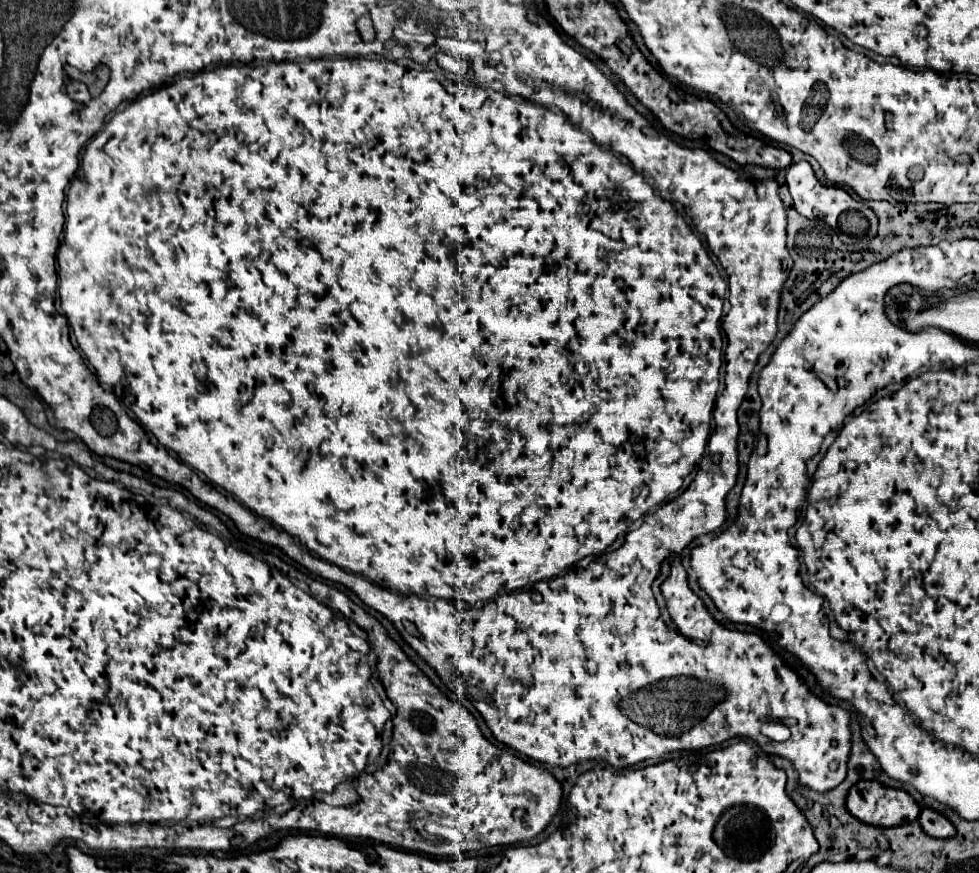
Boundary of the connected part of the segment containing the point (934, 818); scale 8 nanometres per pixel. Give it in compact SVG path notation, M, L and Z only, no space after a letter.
M922 809L920 817L918 817L918 823L920 823L920 827L924 827L924 833L928 833L934 839L954 837L952 823L932 809Z

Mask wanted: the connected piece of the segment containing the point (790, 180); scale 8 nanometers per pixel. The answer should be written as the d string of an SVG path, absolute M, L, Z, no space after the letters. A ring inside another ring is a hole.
M808 161L792 163L792 165L788 167L788 171L786 171L786 183L788 183L790 195L792 195L792 199L794 199L796 211L800 211L804 217L822 217L824 221L828 221L830 227L836 229L838 217L840 217L844 211L858 211L858 213L862 213L862 215L868 219L868 223L870 223L870 229L868 229L866 237L870 237L872 233L876 233L876 215L874 215L870 209L866 209L862 203L854 201L852 195L850 195L848 191L844 191L842 187L826 187L826 185L822 187L820 181L816 179L816 175L814 175L814 171L812 171L812 167L810 167Z

